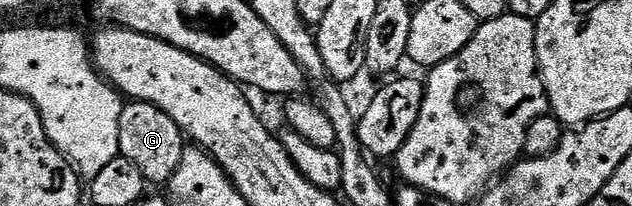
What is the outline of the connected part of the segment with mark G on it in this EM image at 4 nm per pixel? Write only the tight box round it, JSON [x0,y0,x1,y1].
[118,100,186,186]

